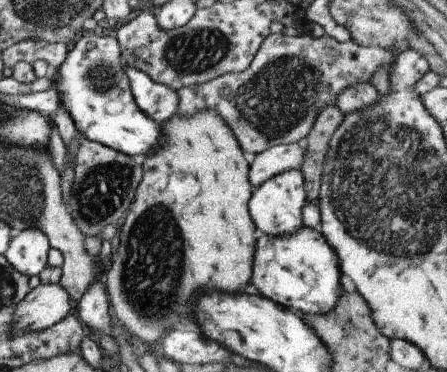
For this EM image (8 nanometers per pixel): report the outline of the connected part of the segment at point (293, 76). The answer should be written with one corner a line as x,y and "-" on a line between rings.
309,32
300,35
270,34
260,46
252,60
251,66
240,73
226,73
198,86
186,86
176,91
178,94
180,118
192,118
202,110
212,110
226,122
232,130
242,152
259,154
272,146
294,144
305,140
314,126
322,108
337,104
338,94
348,86
356,86
358,82
372,82
372,76
379,68
387,67
390,73
396,55
391,50
380,46
359,46
352,39
338,42
331,36
313,38

